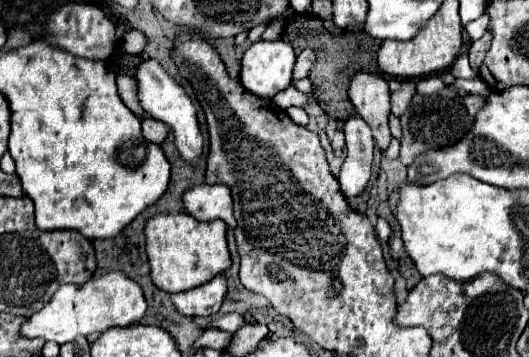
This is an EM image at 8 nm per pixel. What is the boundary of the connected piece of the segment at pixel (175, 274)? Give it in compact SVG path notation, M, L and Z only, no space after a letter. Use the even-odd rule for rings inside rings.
M183 211L171 215L157 215L147 221L145 237L153 283L165 293L183 293L211 281L219 273L225 273L231 267L225 231L227 225L219 219L203 223Z

